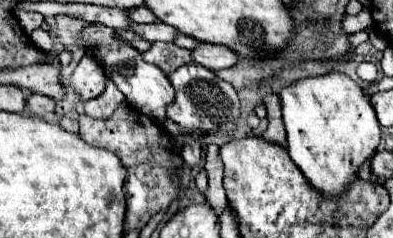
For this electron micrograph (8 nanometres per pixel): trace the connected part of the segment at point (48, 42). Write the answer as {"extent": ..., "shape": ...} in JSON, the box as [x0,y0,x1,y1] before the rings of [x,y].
{"extent":[30,28,56,52],"shape":[[[38,28],[31,33],[30,40],[37,48],[41,50],[46,52],[56,52],[54,42],[49,33],[41,28]]]}

